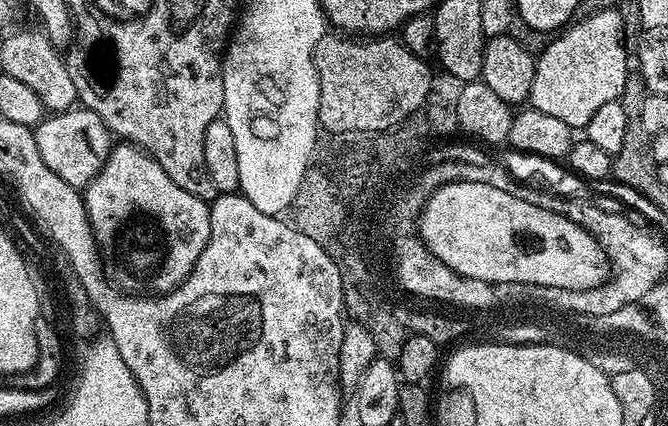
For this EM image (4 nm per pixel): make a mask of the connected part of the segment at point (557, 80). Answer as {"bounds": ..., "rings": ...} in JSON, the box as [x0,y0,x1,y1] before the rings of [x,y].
{"bounds":[531,8,630,130],"rings":[[[616,8],[595,12],[549,39],[544,51],[536,56],[531,107],[559,118],[574,130],[583,130],[605,102],[621,99],[630,69],[628,48],[624,45],[624,20],[618,13]]]}

